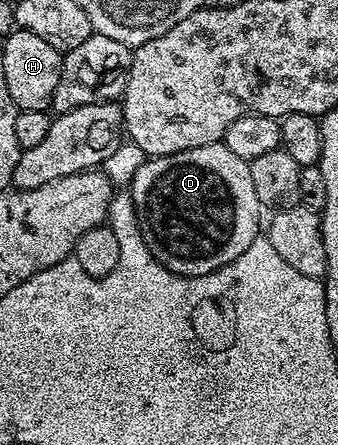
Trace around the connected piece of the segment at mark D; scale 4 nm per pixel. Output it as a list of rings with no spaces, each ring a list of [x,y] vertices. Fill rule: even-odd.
[[[224,142],[209,144],[208,146],[196,146],[195,148],[189,148],[183,152],[168,154],[167,156],[151,156],[143,159],[143,161],[143,164],[135,170],[134,177],[130,180],[130,196],[134,199],[134,212],[138,215],[137,231],[144,238],[148,250],[152,250],[154,257],[165,268],[181,276],[207,276],[232,262],[236,262],[236,258],[240,258],[240,254],[244,254],[244,250],[255,247],[257,240],[254,239],[260,236],[260,229],[264,224],[264,216],[262,220],[264,209],[256,198],[256,189],[252,187],[252,174],[250,173],[249,163],[236,158],[236,154],[232,154],[232,150],[228,150],[228,146]]]

